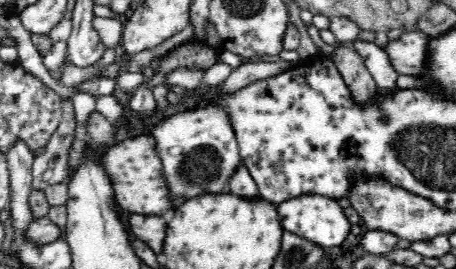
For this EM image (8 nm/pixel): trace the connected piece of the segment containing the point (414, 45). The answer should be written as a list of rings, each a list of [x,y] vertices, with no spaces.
[[[401,30],[390,35],[382,49],[398,74],[414,74],[422,63],[423,47],[429,36],[422,32]]]

